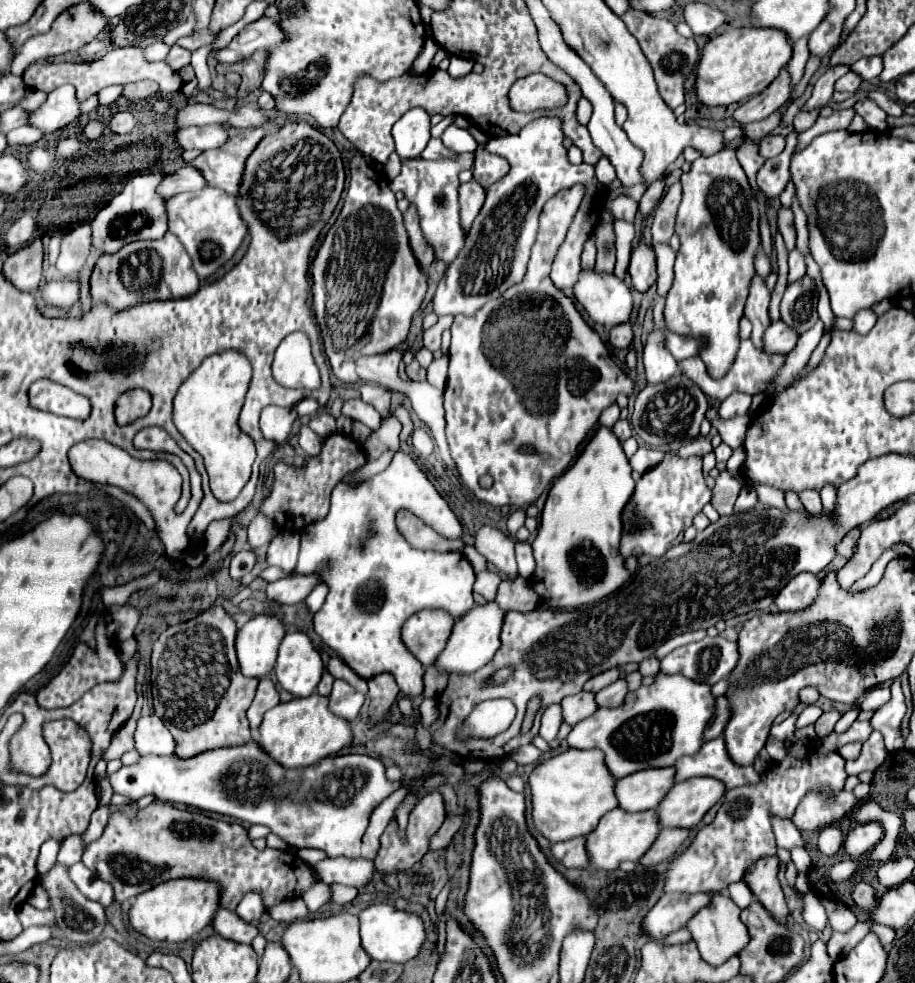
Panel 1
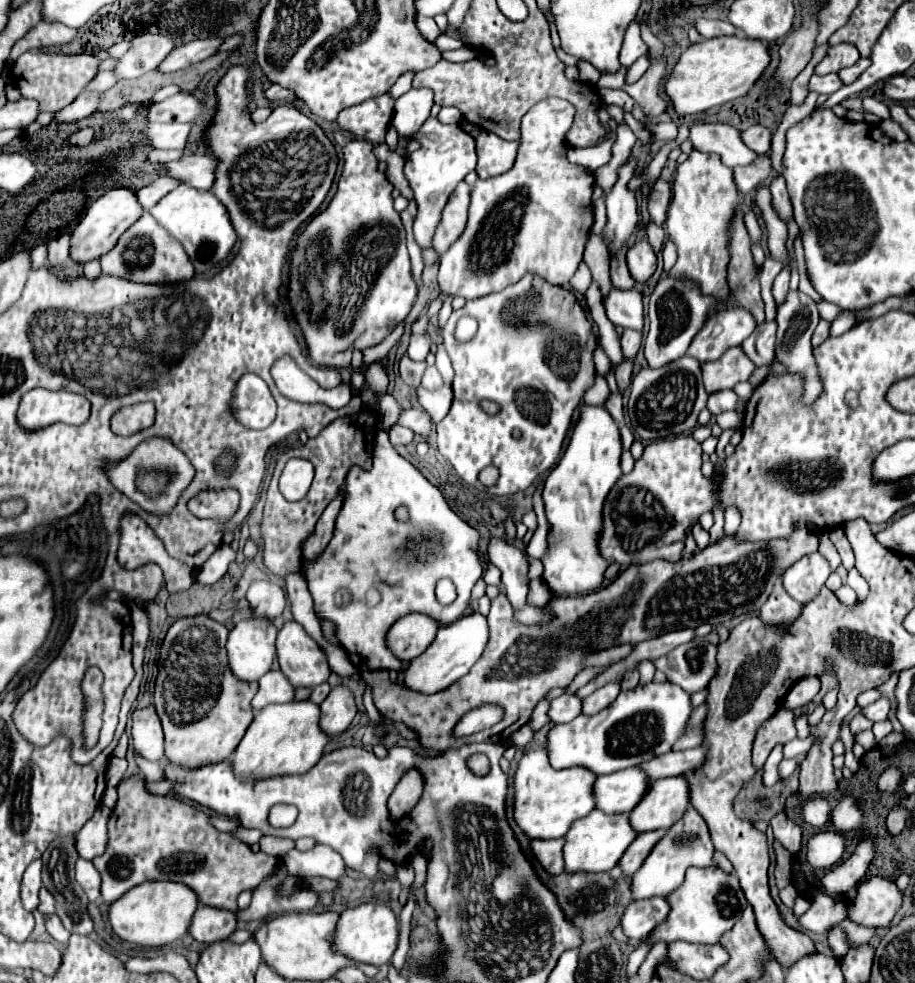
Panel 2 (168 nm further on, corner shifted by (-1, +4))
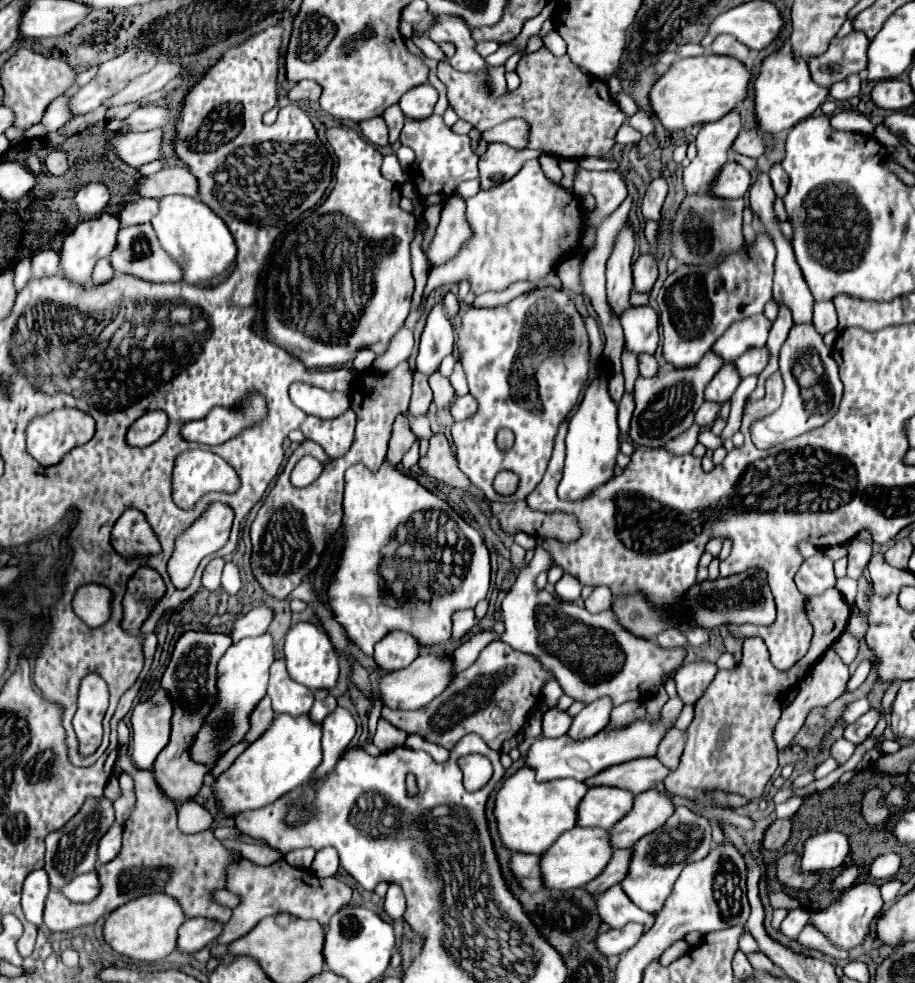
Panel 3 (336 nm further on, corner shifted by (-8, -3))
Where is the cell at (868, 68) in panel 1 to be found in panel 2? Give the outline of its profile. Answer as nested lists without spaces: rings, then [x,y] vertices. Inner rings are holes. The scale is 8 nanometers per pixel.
[[[861,58],[861,60],[857,60],[853,66],[843,68],[843,70],[839,72],[839,78],[843,80],[843,84],[851,84],[851,82],[855,82],[855,80],[867,70],[867,66],[869,66],[869,60],[867,60],[867,58]]]

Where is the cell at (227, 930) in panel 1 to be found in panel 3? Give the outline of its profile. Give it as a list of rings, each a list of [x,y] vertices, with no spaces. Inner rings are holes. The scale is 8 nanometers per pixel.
[[[204,917],[186,919],[178,929],[176,947],[182,953],[196,953],[202,947],[206,947],[208,943],[216,941],[220,931],[222,931],[222,923],[218,923],[218,921],[204,919]]]

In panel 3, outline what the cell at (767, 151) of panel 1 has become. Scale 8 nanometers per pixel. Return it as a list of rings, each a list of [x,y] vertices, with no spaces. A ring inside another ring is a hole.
[[[742,129],[742,133],[732,143],[732,153],[756,159],[756,157],[760,157],[764,153],[764,143],[762,143],[762,139],[760,139],[760,135],[756,131]]]

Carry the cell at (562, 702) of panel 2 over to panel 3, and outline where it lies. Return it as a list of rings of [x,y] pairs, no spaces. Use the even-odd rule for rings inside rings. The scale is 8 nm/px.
[[[552,707],[542,717],[542,735],[550,737],[550,739],[556,739],[556,737],[560,737],[568,731],[570,723],[572,723],[572,717],[568,713]]]

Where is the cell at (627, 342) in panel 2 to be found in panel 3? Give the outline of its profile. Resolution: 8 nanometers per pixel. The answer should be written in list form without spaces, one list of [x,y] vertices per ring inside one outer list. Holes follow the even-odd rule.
[[[640,355],[638,363],[642,377],[654,377],[658,373],[658,361],[652,355]]]

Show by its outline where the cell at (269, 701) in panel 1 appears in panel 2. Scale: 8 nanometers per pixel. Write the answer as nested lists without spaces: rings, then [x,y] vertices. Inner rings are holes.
[[[269,670],[261,680],[259,680],[259,692],[253,698],[251,706],[253,712],[259,712],[261,708],[265,708],[267,704],[275,704],[275,702],[291,702],[293,700],[293,692],[295,688],[287,682],[287,678],[283,676],[281,670]]]

